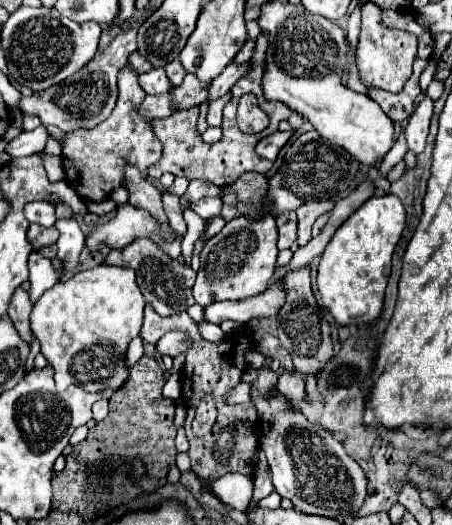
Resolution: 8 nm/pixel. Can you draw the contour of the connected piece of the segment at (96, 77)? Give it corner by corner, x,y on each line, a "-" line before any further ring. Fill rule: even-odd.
136,29
122,31
106,51
98,53
84,69
68,77
68,81
62,81
60,85
52,85
50,89
38,93
38,95
22,95
20,97
20,111
24,115
36,115
40,117
42,125
54,125
62,133
70,133
76,129
92,129
98,123
102,123
114,109
118,99
118,87
116,87
116,75
122,69
122,65
128,63
130,53
136,51

